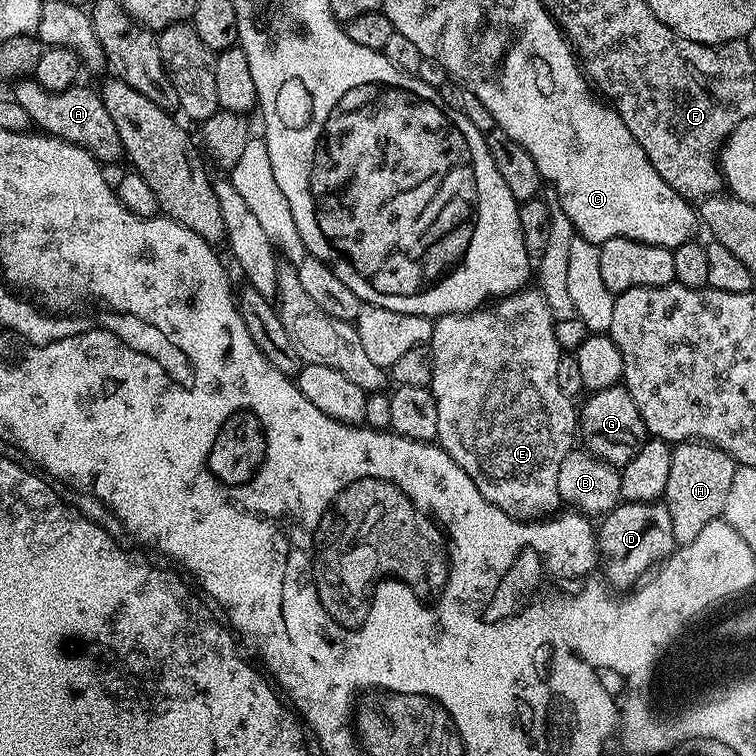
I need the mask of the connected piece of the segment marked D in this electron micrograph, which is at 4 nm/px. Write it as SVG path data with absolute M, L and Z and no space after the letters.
M621 502L599 521L596 547L598 564L605 581L613 589L620 588L616 590L635 589L639 585L636 583L653 571L655 560L667 561L678 547L674 525L670 523L670 510L663 502Z

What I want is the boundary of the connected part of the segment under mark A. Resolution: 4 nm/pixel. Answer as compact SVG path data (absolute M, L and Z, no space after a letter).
M25 78L15 81L13 92L10 92L11 99L18 102L18 106L22 106L22 110L26 110L26 114L30 114L33 125L41 133L49 136L57 136L59 140L65 140L71 144L77 144L95 158L99 160L101 165L117 163L124 156L124 147L122 146L122 138L118 138L118 129L115 128L110 114L106 114L106 106L102 102L99 91L93 88L80 88L81 86L73 86L62 90L61 92L48 92L34 78Z

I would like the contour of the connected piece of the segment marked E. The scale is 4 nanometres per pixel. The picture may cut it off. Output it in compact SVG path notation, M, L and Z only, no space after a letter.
M525 286L495 302L489 303L482 308L475 308L473 312L459 312L449 316L439 317L438 322L432 325L432 339L430 347L432 350L432 361L434 362L434 374L430 385L434 394L434 402L438 406L438 434L436 440L440 447L470 474L470 482L498 510L510 514L519 520L539 520L555 513L561 507L560 491L558 490L558 470L562 470L562 462L566 454L573 451L572 435L578 432L578 408L573 397L562 394L558 387L558 362L562 355L560 340L556 337L558 321L552 315L550 306L546 306L546 298L540 293L539 287Z

